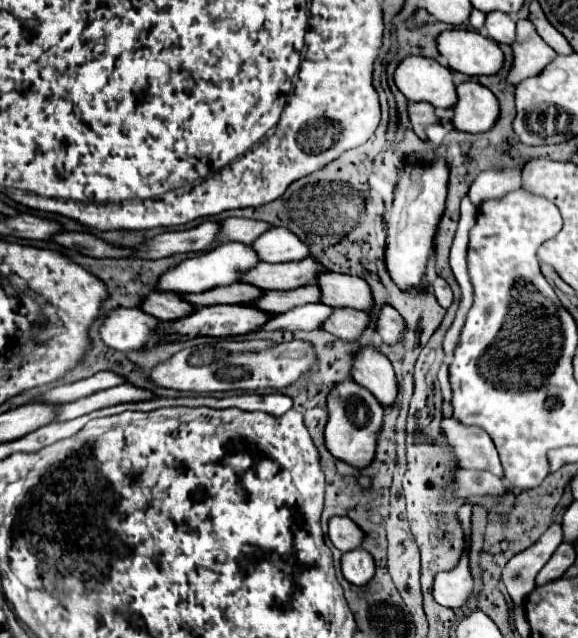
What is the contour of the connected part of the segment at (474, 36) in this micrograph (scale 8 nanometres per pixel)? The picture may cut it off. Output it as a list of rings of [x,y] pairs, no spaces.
[[[443,30],[435,42],[441,60],[455,72],[481,76],[495,74],[503,66],[503,52],[499,50],[497,42],[475,30]]]

